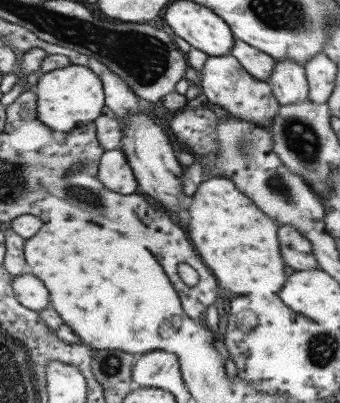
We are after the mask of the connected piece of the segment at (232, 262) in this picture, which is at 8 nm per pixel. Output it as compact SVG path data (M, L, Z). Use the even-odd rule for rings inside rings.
M223 175L205 180L193 195L193 203L187 210L191 213L188 234L205 263L215 271L221 287L241 295L255 289L273 293L281 291L287 281L285 260L279 249L282 224L267 215L234 181Z

